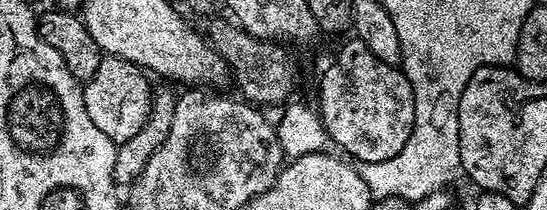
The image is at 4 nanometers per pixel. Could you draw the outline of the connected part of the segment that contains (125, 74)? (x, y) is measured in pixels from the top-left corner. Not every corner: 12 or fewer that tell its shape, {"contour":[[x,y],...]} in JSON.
{"contour":[[106,55],[84,81],[91,122],[116,145],[153,111],[150,79]]}

